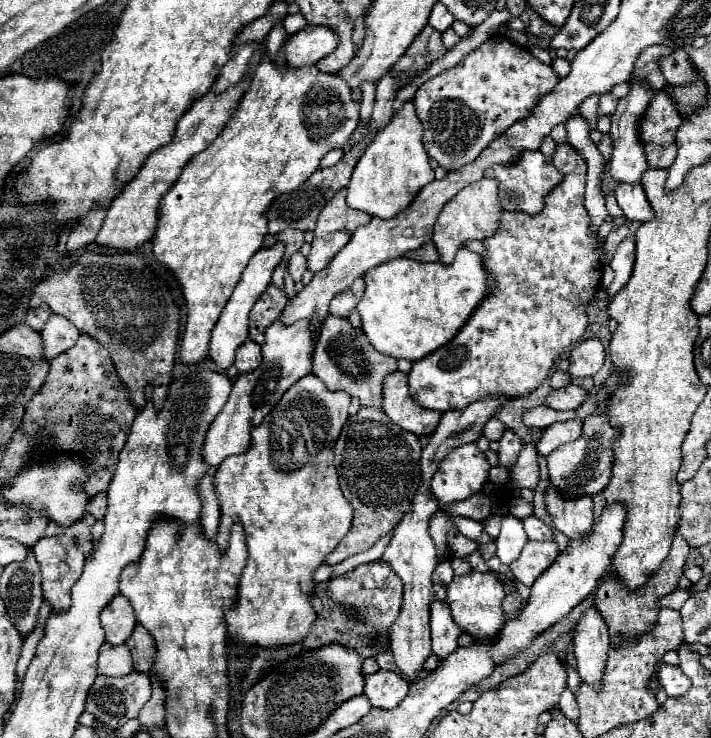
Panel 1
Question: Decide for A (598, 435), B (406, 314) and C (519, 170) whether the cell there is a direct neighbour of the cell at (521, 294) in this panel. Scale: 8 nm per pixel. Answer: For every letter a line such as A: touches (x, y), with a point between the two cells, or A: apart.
A: apart
B: touches (471, 314)
C: touches (545, 196)

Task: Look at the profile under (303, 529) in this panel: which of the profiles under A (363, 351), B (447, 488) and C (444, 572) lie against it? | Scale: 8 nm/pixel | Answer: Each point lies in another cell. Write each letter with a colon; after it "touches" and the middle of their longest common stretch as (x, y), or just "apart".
A: touches (330, 389)
B: apart
C: apart

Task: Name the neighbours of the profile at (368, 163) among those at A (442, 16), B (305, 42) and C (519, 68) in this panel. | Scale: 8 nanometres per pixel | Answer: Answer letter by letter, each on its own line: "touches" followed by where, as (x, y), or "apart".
A: apart
B: apart
C: touches (422, 129)

